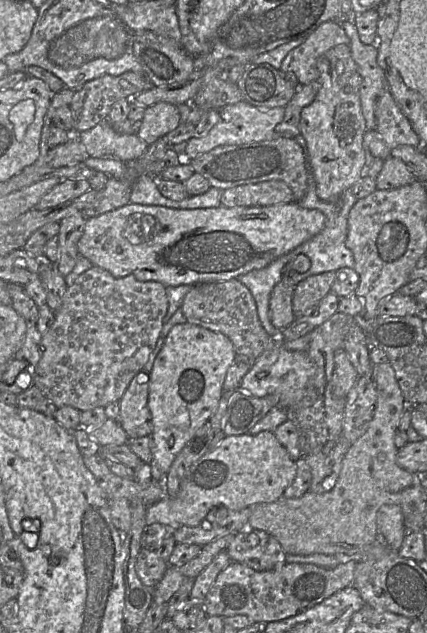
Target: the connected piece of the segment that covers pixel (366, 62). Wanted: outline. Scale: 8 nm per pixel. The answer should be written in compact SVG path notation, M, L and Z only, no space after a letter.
M347 19L341 25L350 39L352 58L362 77L360 100L366 130L375 130L376 101L381 93L388 89L385 73L377 63L377 44L364 44L353 20Z

